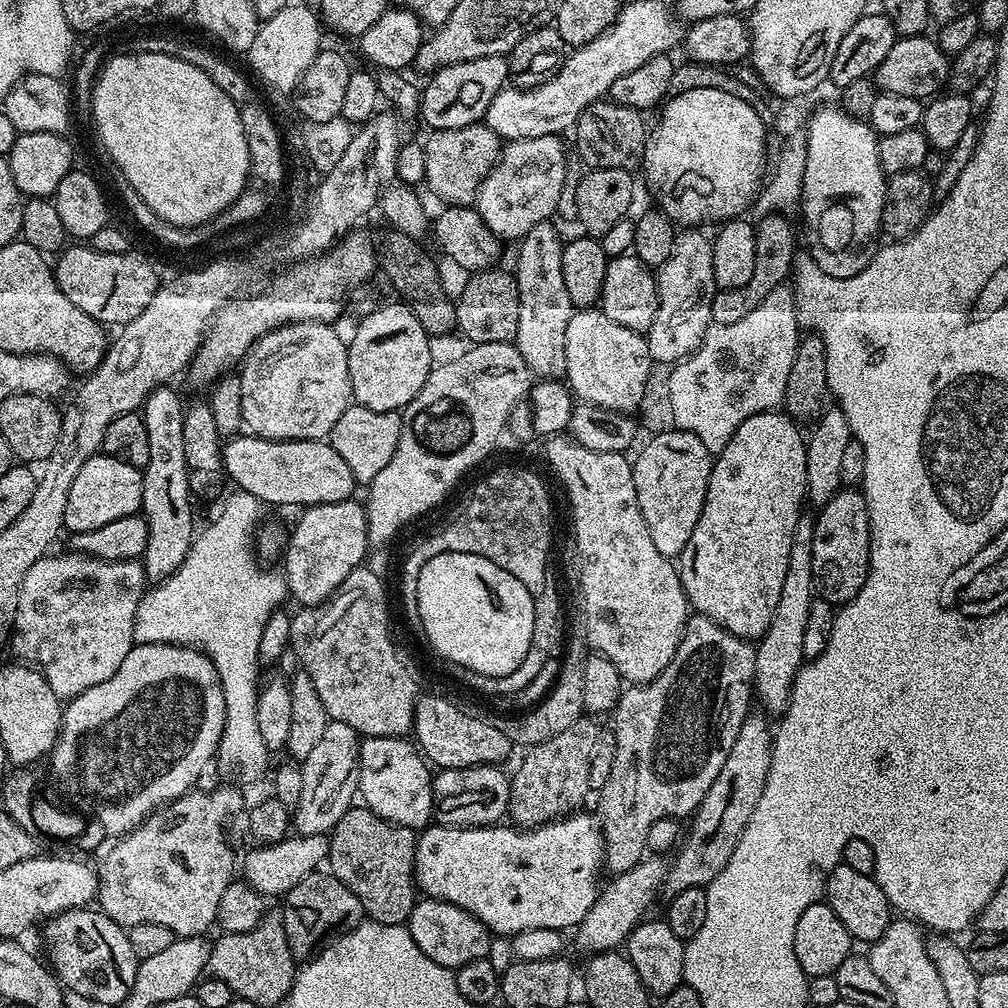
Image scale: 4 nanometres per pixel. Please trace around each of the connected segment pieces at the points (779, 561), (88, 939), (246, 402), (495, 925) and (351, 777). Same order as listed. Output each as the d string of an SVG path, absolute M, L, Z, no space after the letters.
M780 410L754 414L734 430L734 438L726 442L721 452L715 453L698 526L694 526L690 542L686 542L678 557L680 581L689 605L741 640L756 642L763 636L770 626L770 618L774 618L782 582L786 582L790 546L808 491L806 440L799 430L797 422Z
M88 906L70 908L45 923L48 924L44 928L44 944L48 947L46 960L69 993L77 992L96 1004L117 1006L131 992L138 961L134 950L130 950L127 931L103 912L92 910Z
M311 320L301 324L287 324L275 332L268 332L252 345L239 369L242 386L242 414L244 428L263 440L324 440L331 437L334 422L353 404L348 365L348 345L345 337L335 332L328 322Z
M577 810L572 813L571 816L561 816L558 820L552 820L549 824L539 824L537 828L525 828L521 830L516 826L489 826L486 828L451 828L445 824L433 823L431 826L423 829L416 837L416 887L425 897L441 900L442 902L450 902L454 906L458 906L462 910L466 910L470 914L474 914L474 918L478 918L481 922L488 927L489 932L495 934L497 937L513 937L518 935L522 930L538 930L539 928L559 928L561 930L572 930L575 929L576 925L582 922L582 918L586 918L586 914L590 910L590 906L594 906L596 901L596 893L598 891L598 885L601 883L600 880L600 868L602 872L602 865L604 864L604 838L600 831L600 825L595 815L587 816L584 810Z
M329 720L322 739L306 754L299 765L302 773L302 794L294 809L294 828L301 836L322 836L353 807L360 782L361 737L346 722Z

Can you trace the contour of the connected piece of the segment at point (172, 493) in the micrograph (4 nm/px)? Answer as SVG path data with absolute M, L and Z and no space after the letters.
M172 386L156 388L144 401L142 415L146 430L150 434L150 462L142 470L144 489L142 490L142 515L150 526L150 542L142 557L145 573L152 572L156 578L173 576L188 557L192 549L192 504L188 490L188 467L186 449L182 443L185 401L180 401Z

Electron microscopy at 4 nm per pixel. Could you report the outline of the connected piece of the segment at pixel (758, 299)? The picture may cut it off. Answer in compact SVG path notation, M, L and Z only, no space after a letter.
M773 214L759 217L756 224L756 257L754 258L754 274L746 286L737 288L721 288L712 302L711 323L729 324L746 318L750 310L754 310L779 284L785 283L793 275L794 261L798 255L796 249L796 232L787 220L787 215Z

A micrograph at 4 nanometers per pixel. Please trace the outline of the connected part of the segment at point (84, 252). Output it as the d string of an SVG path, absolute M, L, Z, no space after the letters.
M91 246L72 247L65 247L59 253L57 260L60 261L55 261L54 271L62 294L66 294L66 298L70 298L78 310L90 314L90 318L102 325L123 326L138 318L138 314L150 306L150 298L154 298L158 287L158 279L155 270L142 257L132 256L131 251L106 254Z

